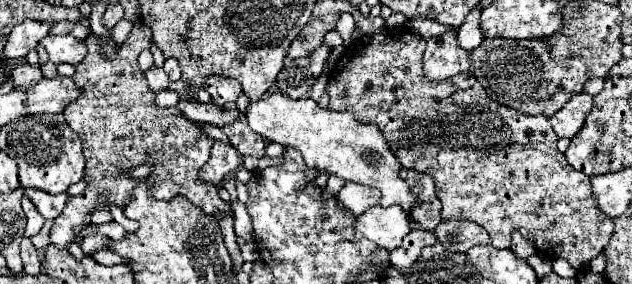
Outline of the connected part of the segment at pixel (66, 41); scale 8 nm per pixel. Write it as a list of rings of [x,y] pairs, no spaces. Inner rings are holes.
[[[49,35],[49,37],[45,37],[41,41],[41,45],[47,49],[49,61],[53,61],[55,65],[57,63],[77,65],[87,55],[85,41],[79,41],[79,39],[71,37],[71,35],[65,35],[65,37],[53,37],[53,35]]]

